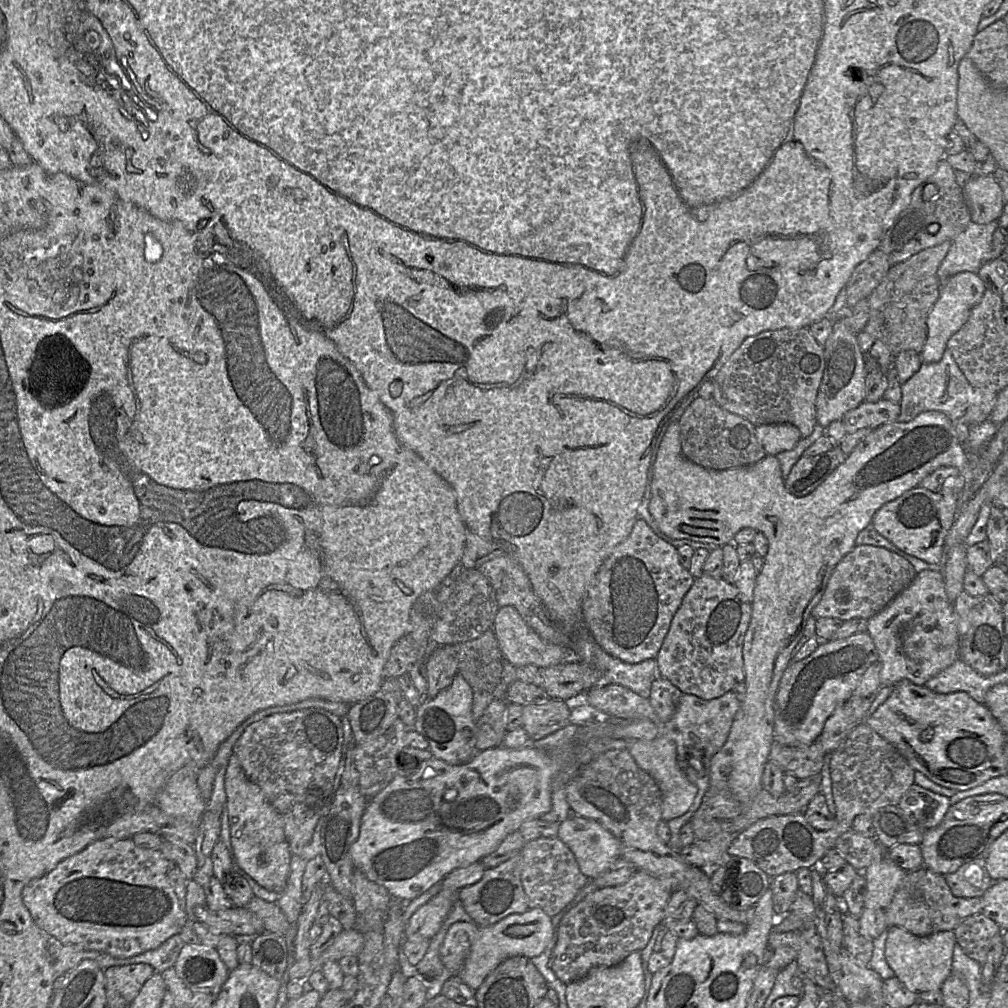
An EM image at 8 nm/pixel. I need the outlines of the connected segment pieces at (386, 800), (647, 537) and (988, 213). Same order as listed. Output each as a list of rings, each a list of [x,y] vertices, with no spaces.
[[[527,744],[517,749],[504,746],[475,753],[462,765],[447,764],[431,757],[408,775],[395,777],[371,798],[361,817],[357,840],[350,848],[354,869],[385,887],[399,902],[409,902],[441,882],[458,868],[479,862],[503,839],[528,820],[539,819],[552,808],[555,763],[549,754]]]
[[[637,519],[633,524],[631,532],[627,538],[618,544],[612,552],[604,560],[598,569],[595,578],[590,585],[582,603],[582,628],[587,630],[593,640],[609,655],[626,663],[639,663],[643,660],[652,659],[657,656],[657,653],[662,645],[665,635],[669,629],[673,616],[681,605],[683,597],[691,588],[694,577],[688,569],[681,566],[677,553],[677,548],[657,537],[649,528],[646,522],[642,519]]]
[[[993,175],[972,176],[962,189],[972,222],[988,224],[1000,218],[1005,201]]]

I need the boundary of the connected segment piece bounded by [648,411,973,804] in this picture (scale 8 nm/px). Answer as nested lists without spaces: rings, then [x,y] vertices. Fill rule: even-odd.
[[[926,411],[917,415],[909,422],[891,422],[886,423],[872,429],[854,449],[847,455],[846,460],[840,464],[814,491],[804,497],[795,497],[790,494],[784,487],[784,479],[781,476],[781,469],[779,461],[775,456],[766,455],[762,460],[755,464],[726,469],[714,470],[704,468],[688,460],[682,453],[680,443],[680,425],[678,421],[672,422],[666,429],[657,449],[655,461],[653,463],[651,482],[649,485],[650,499],[648,504],[648,511],[656,522],[658,529],[667,537],[671,539],[686,539],[696,543],[715,544],[722,547],[726,544],[733,543],[735,534],[743,528],[752,528],[757,532],[761,532],[768,540],[768,551],[764,557],[763,566],[761,571],[757,574],[755,579],[755,587],[753,591],[753,599],[751,601],[751,618],[748,628],[745,632],[742,658],[744,669],[744,684],[746,687],[745,698],[740,703],[740,707],[735,714],[733,723],[731,725],[729,734],[722,747],[712,756],[709,765],[709,787],[716,789],[720,792],[729,792],[737,801],[742,804],[751,803],[762,788],[762,774],[765,764],[768,761],[768,755],[771,745],[773,743],[773,725],[774,725],[774,712],[773,700],[781,679],[781,676],[787,666],[791,663],[791,652],[795,645],[798,643],[802,635],[802,630],[806,620],[811,616],[812,609],[820,601],[831,573],[837,563],[849,553],[855,546],[855,540],[860,531],[867,527],[873,518],[875,512],[885,503],[892,501],[901,496],[907,490],[919,486],[923,478],[931,474],[934,470],[940,467],[957,467],[966,479],[965,486],[961,490],[957,498],[957,514],[958,511],[971,499],[973,492],[969,489],[969,482],[971,479],[971,465],[966,456],[965,447],[958,441],[957,434],[954,428],[953,421],[950,420],[944,413],[940,411]]]

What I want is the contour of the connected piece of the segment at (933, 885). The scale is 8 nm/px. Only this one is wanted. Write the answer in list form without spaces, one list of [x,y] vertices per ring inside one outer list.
[[[922,867],[905,874],[884,912],[888,928],[898,926],[915,936],[925,937],[936,932],[953,931],[967,917],[980,914],[982,898],[954,896],[943,875]]]

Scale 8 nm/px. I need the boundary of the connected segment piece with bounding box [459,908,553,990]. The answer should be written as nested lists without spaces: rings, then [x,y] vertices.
[[[540,908],[528,909],[521,914],[511,914],[491,926],[478,928],[477,937],[459,976],[470,988],[477,990],[502,961],[513,956],[537,957],[545,950],[552,937],[551,917]]]

